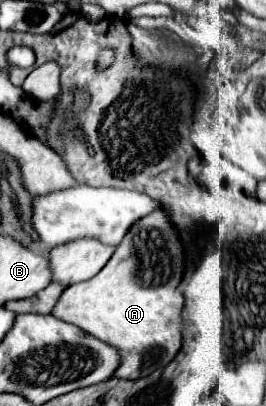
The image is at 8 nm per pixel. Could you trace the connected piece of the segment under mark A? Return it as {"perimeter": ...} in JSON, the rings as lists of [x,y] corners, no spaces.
{"perimeter":[[[153,211],[131,225],[107,265],[95,277],[69,285],[63,291],[51,315],[113,345],[121,355],[121,365],[113,377],[139,379],[165,367],[181,349],[181,309],[185,303],[177,289],[181,275],[181,241],[167,215]]]}

